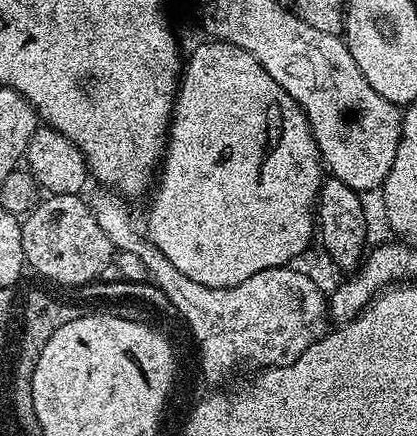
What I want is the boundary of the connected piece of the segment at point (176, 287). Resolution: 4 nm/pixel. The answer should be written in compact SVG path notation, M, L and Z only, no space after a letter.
M100 189L102 191L90 197L89 204L96 223L112 241L115 250L133 253L144 262L148 269L149 278L153 286L164 293L188 293L182 301L184 305L180 309L181 320L190 319L186 326L194 327L196 341L201 344L204 356L204 367L209 384L218 385L226 375L236 370L240 365L254 367L253 369L265 369L268 367L283 367L291 364L304 349L308 349L316 341L323 339L328 333L328 295L318 288L318 283L310 275L297 271L294 265L285 267L273 267L254 273L240 285L230 287L212 287L193 281L190 277L181 273L158 246L149 241L143 234L131 224L132 217L129 203L123 196L112 189Z

